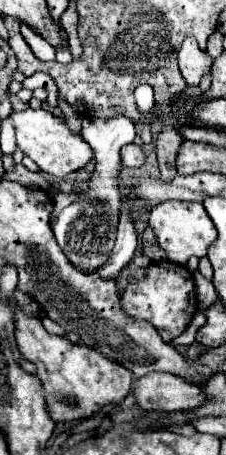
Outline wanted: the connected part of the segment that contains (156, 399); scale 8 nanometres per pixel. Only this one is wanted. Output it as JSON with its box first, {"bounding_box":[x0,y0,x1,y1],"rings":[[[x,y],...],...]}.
{"bounding_box":[133,373,207,413],"rings":[[[151,373],[137,379],[133,397],[143,409],[161,409],[167,413],[187,411],[207,401],[201,385],[189,385],[189,381],[173,377],[173,373]]]}

